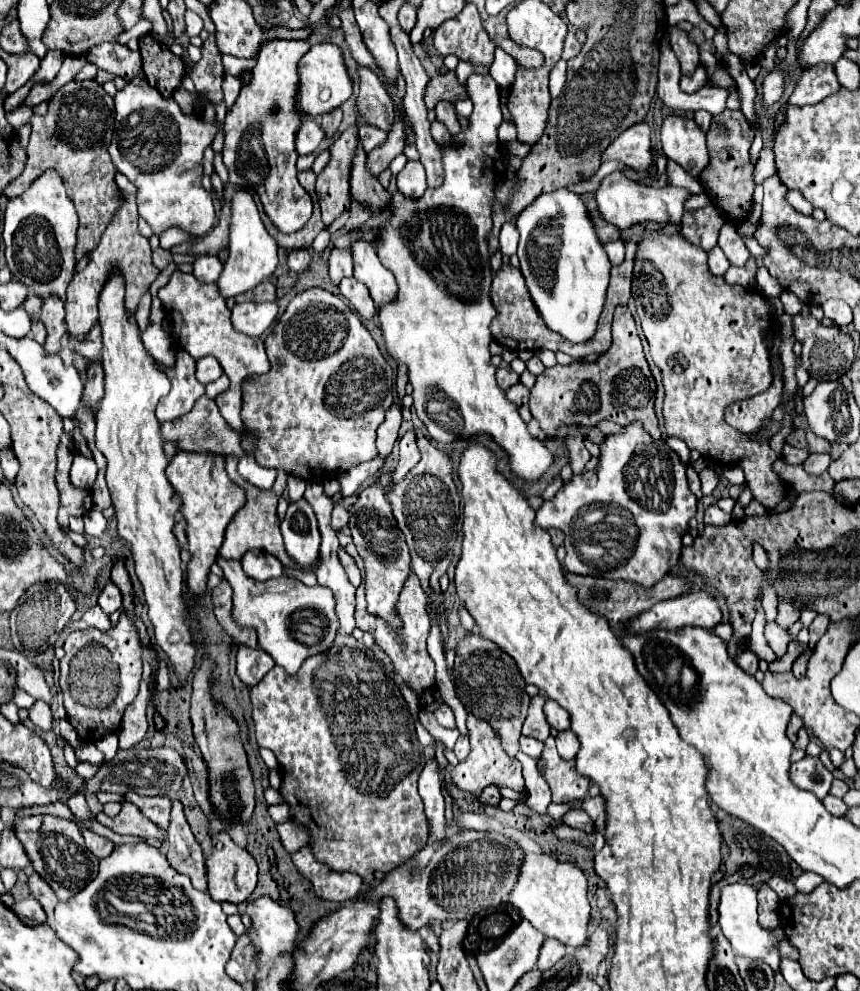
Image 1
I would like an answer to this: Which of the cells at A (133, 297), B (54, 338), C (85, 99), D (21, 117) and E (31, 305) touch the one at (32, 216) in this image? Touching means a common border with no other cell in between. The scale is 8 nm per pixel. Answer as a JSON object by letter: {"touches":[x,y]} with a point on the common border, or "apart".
{"A":{"touches":[67,286]},"B":{"touches":[57,296]},"C":{"touches":[67,197]},"D":"apart","E":{"touches":[36,294]}}

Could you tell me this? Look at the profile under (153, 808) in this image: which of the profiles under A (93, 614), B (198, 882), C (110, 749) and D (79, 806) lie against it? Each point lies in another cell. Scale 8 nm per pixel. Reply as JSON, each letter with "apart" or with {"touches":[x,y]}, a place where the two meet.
{"A":"apart","B":{"touches":[170,814]},"C":"apart","D":"apart"}

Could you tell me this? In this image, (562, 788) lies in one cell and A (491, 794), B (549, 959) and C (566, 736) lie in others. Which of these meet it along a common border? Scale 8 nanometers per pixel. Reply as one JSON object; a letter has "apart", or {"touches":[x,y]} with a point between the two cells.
{"A":"apart","B":"apart","C":{"touches":[559,754]}}

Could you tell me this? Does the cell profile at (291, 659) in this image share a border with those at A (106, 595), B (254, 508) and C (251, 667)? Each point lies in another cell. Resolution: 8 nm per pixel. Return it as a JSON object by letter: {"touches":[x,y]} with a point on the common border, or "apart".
{"A":"apart","B":{"touches":[228,559]},"C":{"touches":[267,653]}}

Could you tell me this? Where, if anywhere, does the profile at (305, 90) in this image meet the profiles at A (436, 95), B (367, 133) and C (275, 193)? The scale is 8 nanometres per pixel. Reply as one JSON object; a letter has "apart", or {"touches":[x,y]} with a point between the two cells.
{"A":"apart","B":"apart","C":{"touches":[297,83]}}

